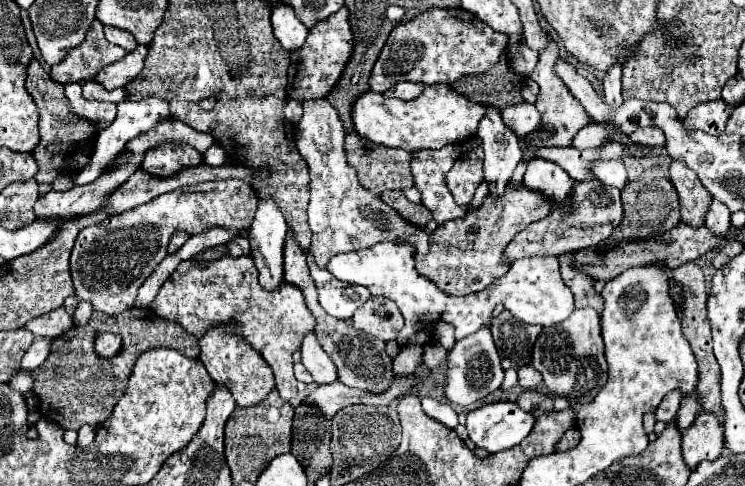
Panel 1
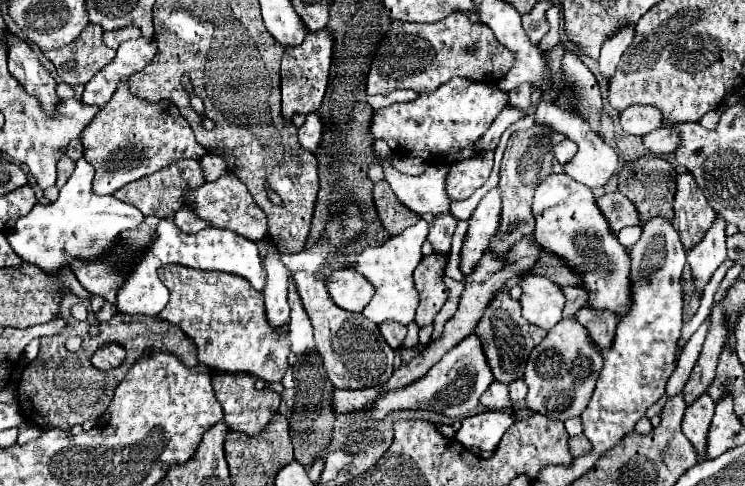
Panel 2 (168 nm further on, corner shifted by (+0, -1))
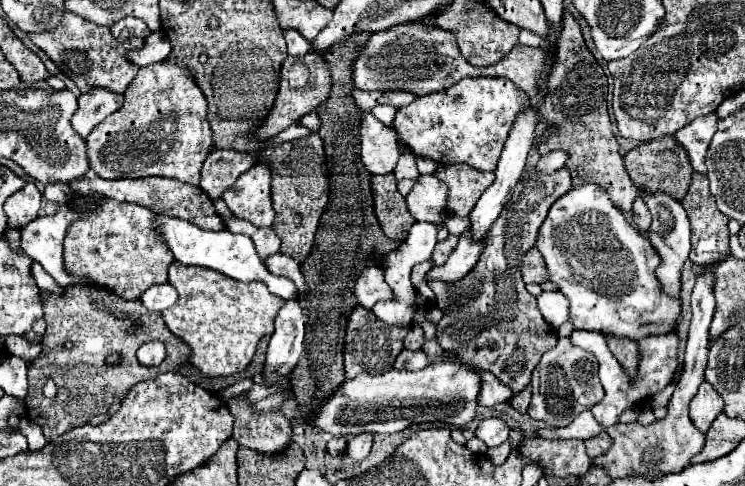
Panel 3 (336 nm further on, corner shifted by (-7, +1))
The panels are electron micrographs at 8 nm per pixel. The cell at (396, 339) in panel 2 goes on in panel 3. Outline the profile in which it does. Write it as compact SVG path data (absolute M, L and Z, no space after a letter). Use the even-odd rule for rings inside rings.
M410 326L408 332L406 332L406 336L404 336L404 348L408 348L408 350L418 350L418 348L422 348L422 342L424 342L422 328Z

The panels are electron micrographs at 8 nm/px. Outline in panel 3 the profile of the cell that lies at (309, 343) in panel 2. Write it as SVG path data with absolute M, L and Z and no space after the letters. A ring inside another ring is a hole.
M278 252L278 254L270 256L270 258L266 258L266 260L264 260L264 264L268 266L268 270L270 270L272 274L290 278L290 280L296 284L296 288L298 288L298 294L300 294L300 296L306 296L306 294L308 294L308 286L306 286L304 274L302 274L300 264L298 264L296 260L292 260L292 258L288 258L288 256L284 256L284 254L280 254L280 252Z

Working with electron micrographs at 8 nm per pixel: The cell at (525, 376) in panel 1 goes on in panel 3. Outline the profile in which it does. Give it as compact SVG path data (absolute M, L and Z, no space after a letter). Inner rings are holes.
M524 388L524 392L520 392L520 394L516 394L516 396L510 400L510 404L512 404L514 410L526 412L526 410L528 410L528 404L530 404L530 392L528 392L528 388Z

